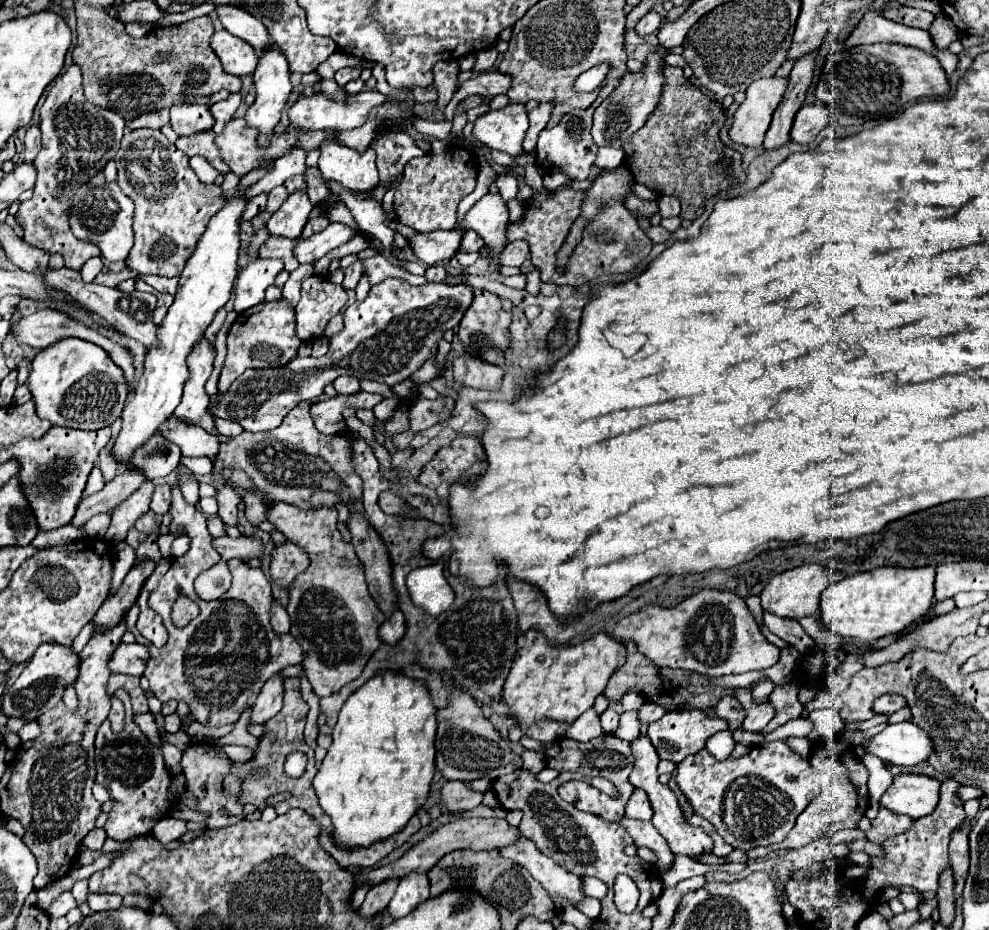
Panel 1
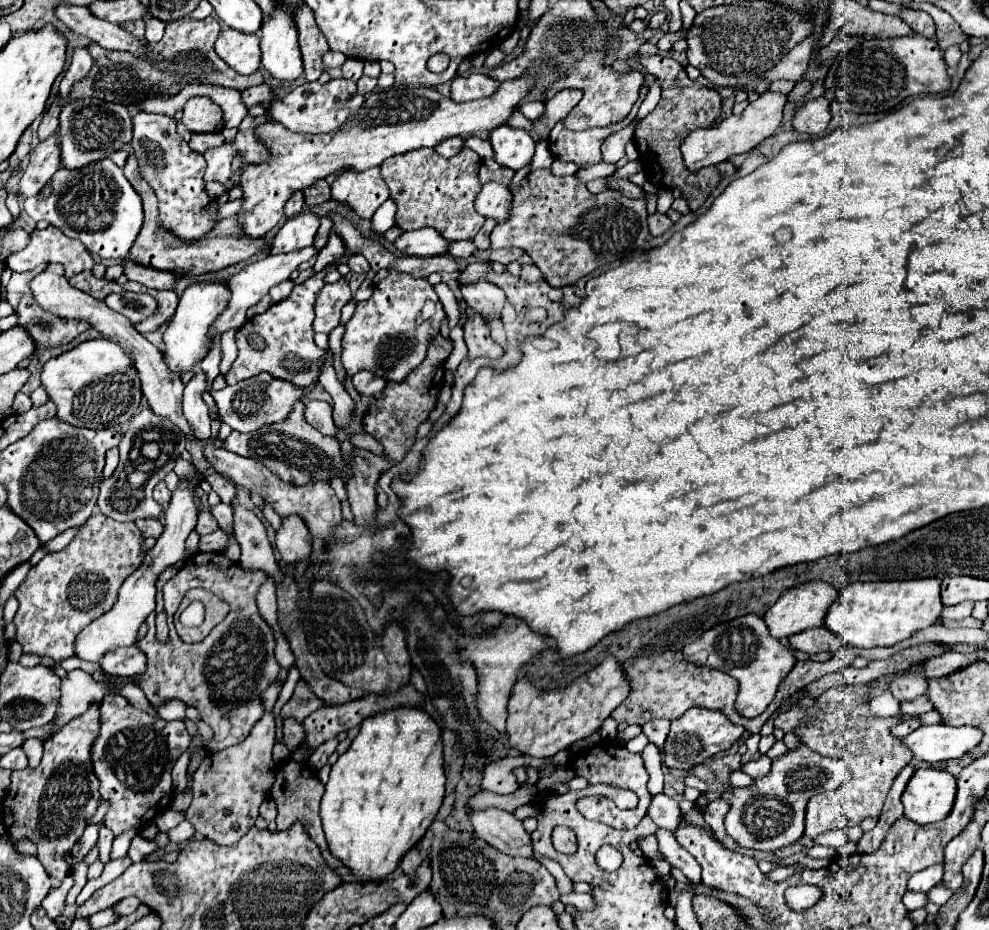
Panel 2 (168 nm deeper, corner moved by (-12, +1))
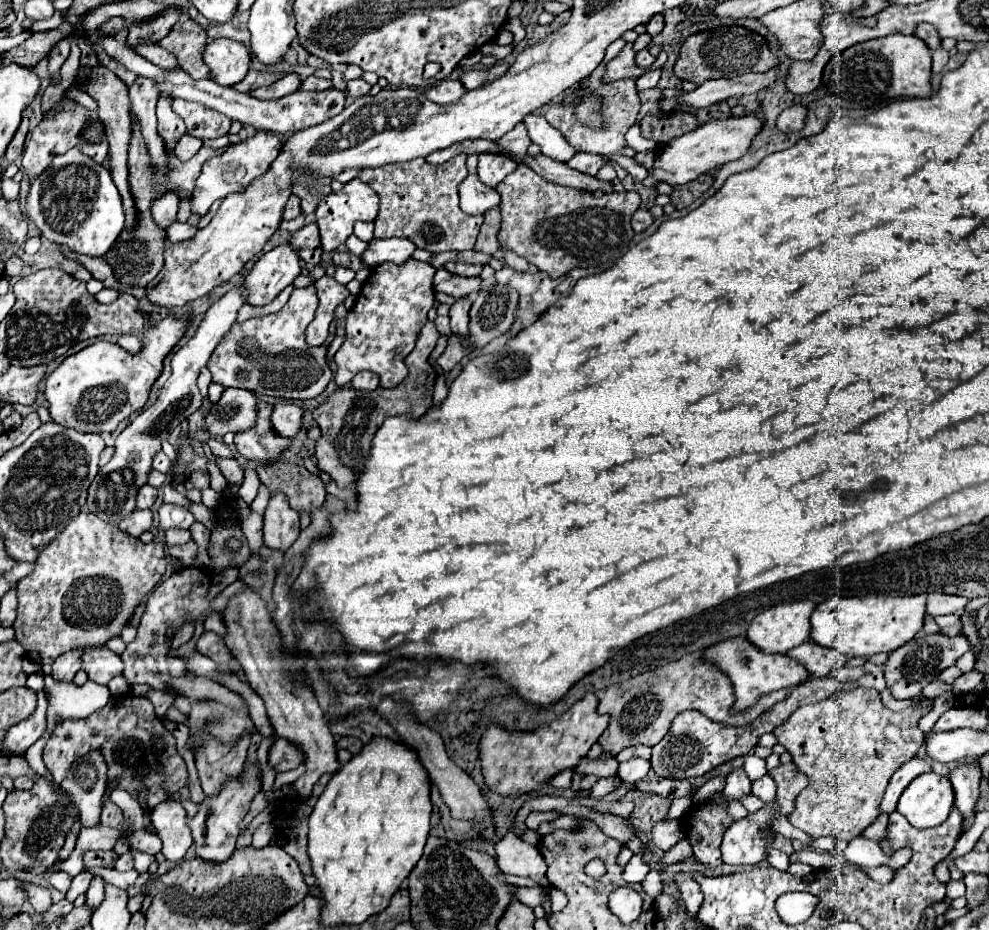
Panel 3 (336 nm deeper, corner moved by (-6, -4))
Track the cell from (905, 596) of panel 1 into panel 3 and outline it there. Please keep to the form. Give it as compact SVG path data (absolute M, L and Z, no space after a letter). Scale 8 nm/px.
M927 595L907 597L831 597L819 603L811 615L811 641L831 647L845 657L871 657L877 653L891 653L903 643L911 641L923 627Z

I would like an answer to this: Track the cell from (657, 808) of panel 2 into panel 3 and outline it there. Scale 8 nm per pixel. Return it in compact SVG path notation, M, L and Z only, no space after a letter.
M659 821L653 829L653 845L661 851L669 851L683 837L681 821Z

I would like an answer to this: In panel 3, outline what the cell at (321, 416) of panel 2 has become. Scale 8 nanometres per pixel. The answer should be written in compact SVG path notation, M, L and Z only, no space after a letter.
M293 403L273 405L273 413L271 413L273 431L277 431L277 435L295 437L301 429L301 415L303 415L303 409L299 409Z

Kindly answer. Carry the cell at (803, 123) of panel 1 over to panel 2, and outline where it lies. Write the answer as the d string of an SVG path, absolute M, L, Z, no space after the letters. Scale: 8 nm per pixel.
M815 98L811 102L805 102L801 108L797 108L795 118L793 118L793 128L799 130L801 134L811 134L819 136L827 130L829 120L831 120L831 110L829 110L829 100L827 98Z

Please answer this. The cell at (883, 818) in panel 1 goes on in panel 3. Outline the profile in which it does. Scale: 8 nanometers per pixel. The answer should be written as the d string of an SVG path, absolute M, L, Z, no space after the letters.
M919 757L907 761L901 769L897 769L895 775L891 777L889 785L887 785L887 791L885 791L885 797L883 797L883 803L881 803L881 811L891 813L897 807L897 801L899 801L901 793L905 791L905 787L915 777L919 777L921 773L929 773L929 771L931 771L931 763L925 761L925 759L919 759Z

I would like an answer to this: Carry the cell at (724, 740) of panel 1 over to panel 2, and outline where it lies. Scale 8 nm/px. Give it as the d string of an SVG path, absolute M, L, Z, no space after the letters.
M733 770L733 772L729 774L729 780L731 780L731 784L733 784L733 786L741 786L741 788L745 788L745 786L751 786L751 784L753 784L753 778L751 778L749 774L741 772L741 770Z

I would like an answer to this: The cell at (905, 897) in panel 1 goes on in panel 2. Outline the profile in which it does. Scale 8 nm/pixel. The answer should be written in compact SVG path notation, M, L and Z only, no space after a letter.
M935 886L935 888L931 888L929 892L927 892L927 898L929 898L929 902L933 902L933 904L937 904L937 906L943 906L949 898L951 898L951 890L947 890L947 888L943 888L943 886Z

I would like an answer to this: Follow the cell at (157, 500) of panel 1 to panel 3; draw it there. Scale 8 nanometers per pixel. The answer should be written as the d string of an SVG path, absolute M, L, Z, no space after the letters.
M151 485L141 487L141 491L137 493L137 509L149 509L157 499L157 489Z

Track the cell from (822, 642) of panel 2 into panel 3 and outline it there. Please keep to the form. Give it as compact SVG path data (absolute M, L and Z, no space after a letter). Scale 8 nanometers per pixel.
M805 641L797 647L793 647L793 651L789 651L787 655L793 657L795 661L803 663L807 667L807 671L819 679L827 677L835 667L841 667L847 661L841 653L821 647L817 643L811 643L811 641Z

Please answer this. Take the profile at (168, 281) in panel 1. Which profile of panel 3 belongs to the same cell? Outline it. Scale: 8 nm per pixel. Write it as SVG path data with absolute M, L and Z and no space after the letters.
M61 247L61 253L67 257L67 259L73 259L77 263L81 263L95 279L103 281L105 287L113 287L113 289L127 289L127 285L121 285L115 281L113 273L111 273L111 267L107 267L107 261L101 257L101 259L93 259L93 257L87 257L87 255L75 255L71 251L67 251L67 247Z

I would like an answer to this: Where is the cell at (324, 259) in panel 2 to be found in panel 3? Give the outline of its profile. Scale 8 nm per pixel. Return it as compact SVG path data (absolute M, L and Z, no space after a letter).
M359 179L349 181L339 193L331 193L331 195L323 197L317 205L317 211L315 211L315 223L317 223L319 233L321 233L323 251L331 253L339 245L343 245L347 241L347 237L353 233L353 225L357 221L375 221L377 209L379 209L377 193Z

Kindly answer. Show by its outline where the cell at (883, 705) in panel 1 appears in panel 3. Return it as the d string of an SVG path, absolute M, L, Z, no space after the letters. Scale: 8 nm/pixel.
M935 633L935 635L917 635L915 639L911 639L909 643L901 645L897 651L889 653L889 659L883 667L883 673L885 673L885 681L887 681L887 687L891 691L891 695L895 699L913 699L913 697L919 697L923 687L937 679L937 675L955 665L955 661L969 651L969 643L963 635L957 635L957 637L947 637L947 635L941 635L941 633Z

